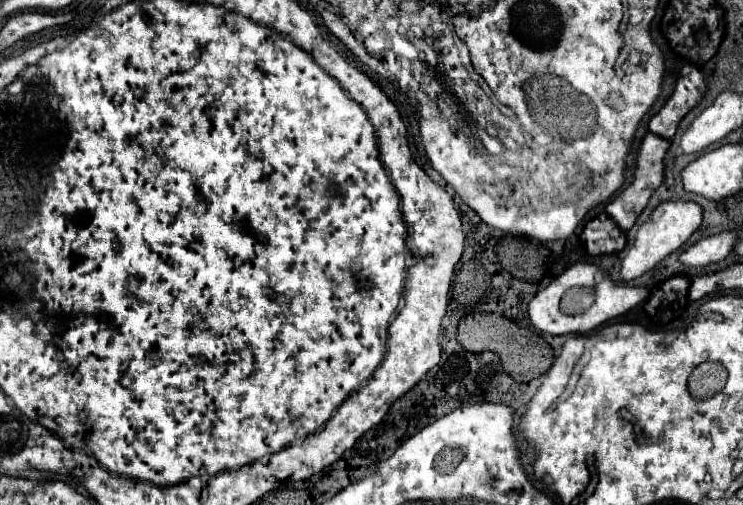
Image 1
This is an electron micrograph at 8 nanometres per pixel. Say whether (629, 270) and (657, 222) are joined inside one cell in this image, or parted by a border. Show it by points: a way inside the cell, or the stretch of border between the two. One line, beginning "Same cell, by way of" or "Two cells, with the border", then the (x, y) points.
Same cell, by way of (644, 245)

